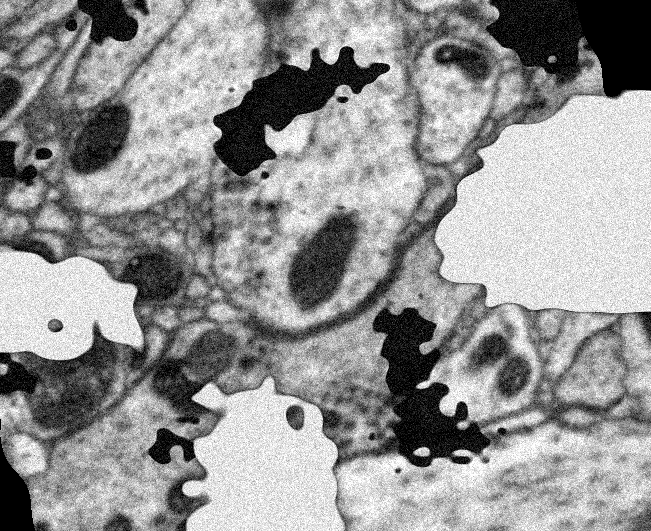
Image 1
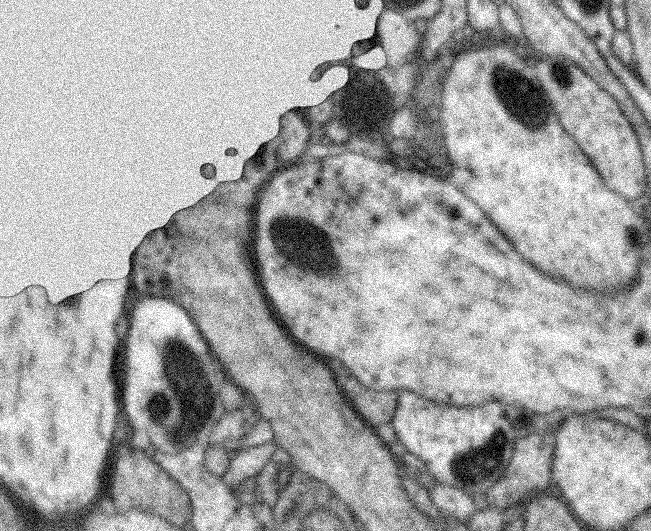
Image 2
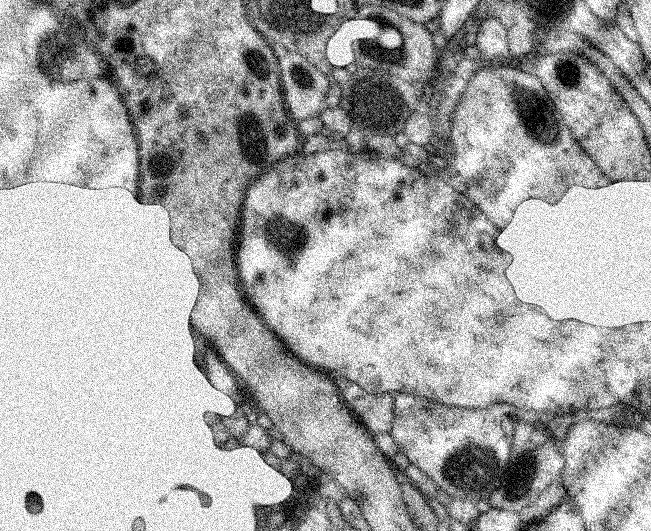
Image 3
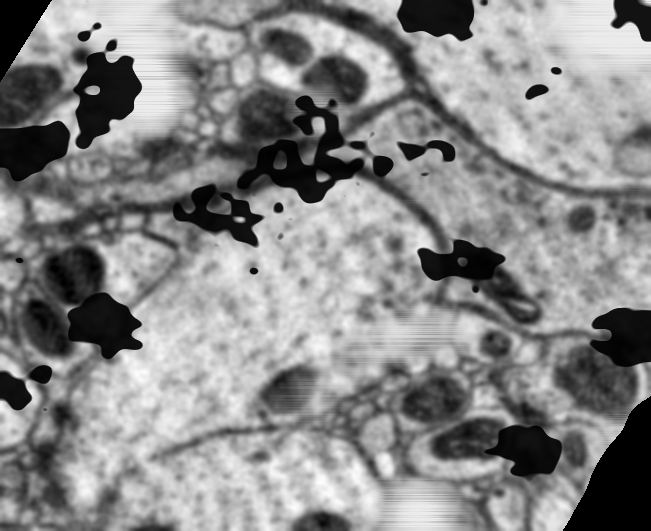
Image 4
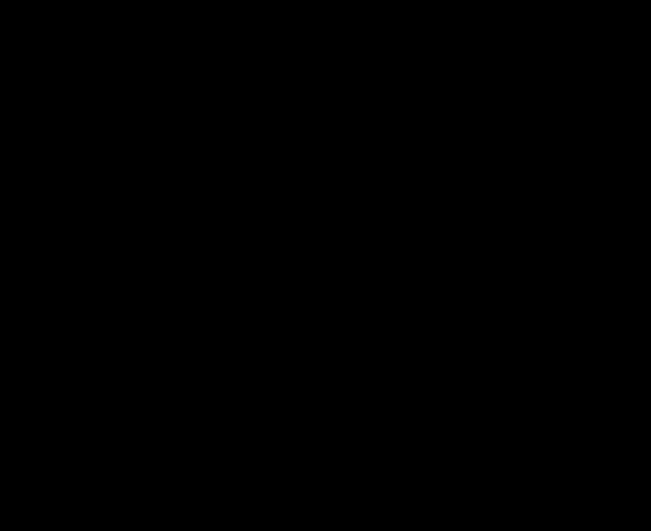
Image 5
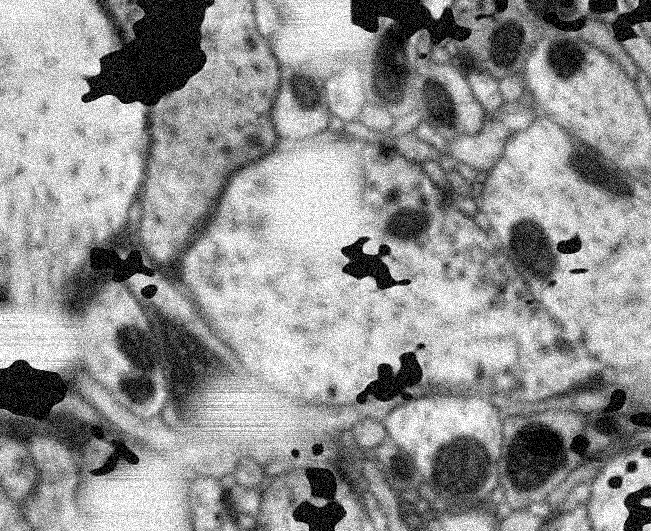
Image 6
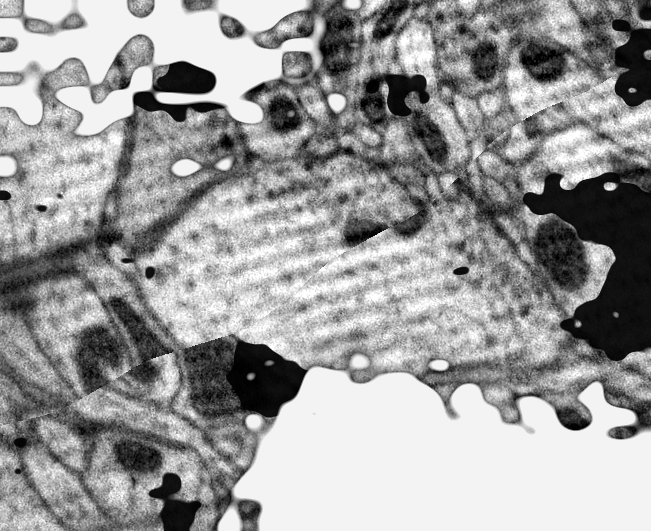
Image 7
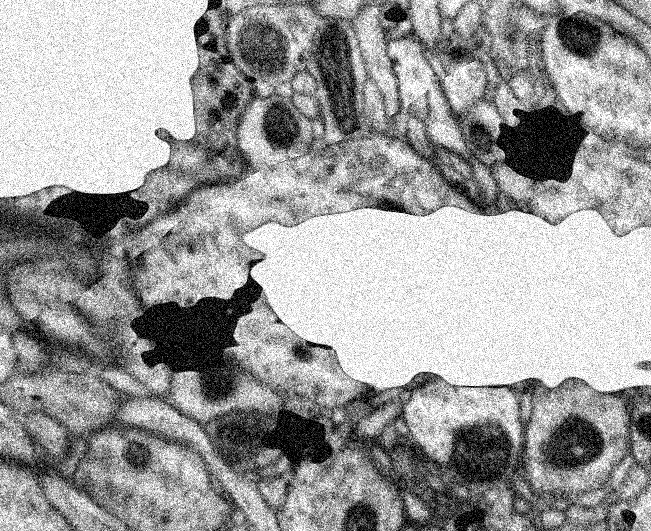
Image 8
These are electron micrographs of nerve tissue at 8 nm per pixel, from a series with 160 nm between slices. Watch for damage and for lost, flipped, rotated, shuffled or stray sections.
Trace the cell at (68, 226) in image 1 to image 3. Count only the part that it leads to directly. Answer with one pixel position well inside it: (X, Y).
(461, 5)

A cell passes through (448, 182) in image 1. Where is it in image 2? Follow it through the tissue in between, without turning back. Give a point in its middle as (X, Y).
(380, 408)

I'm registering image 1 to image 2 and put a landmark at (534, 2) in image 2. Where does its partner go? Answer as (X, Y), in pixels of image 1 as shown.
(16, 134)

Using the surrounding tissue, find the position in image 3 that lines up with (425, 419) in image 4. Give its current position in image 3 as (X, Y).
(403, 100)

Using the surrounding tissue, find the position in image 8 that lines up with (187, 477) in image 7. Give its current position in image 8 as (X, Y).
(188, 476)

